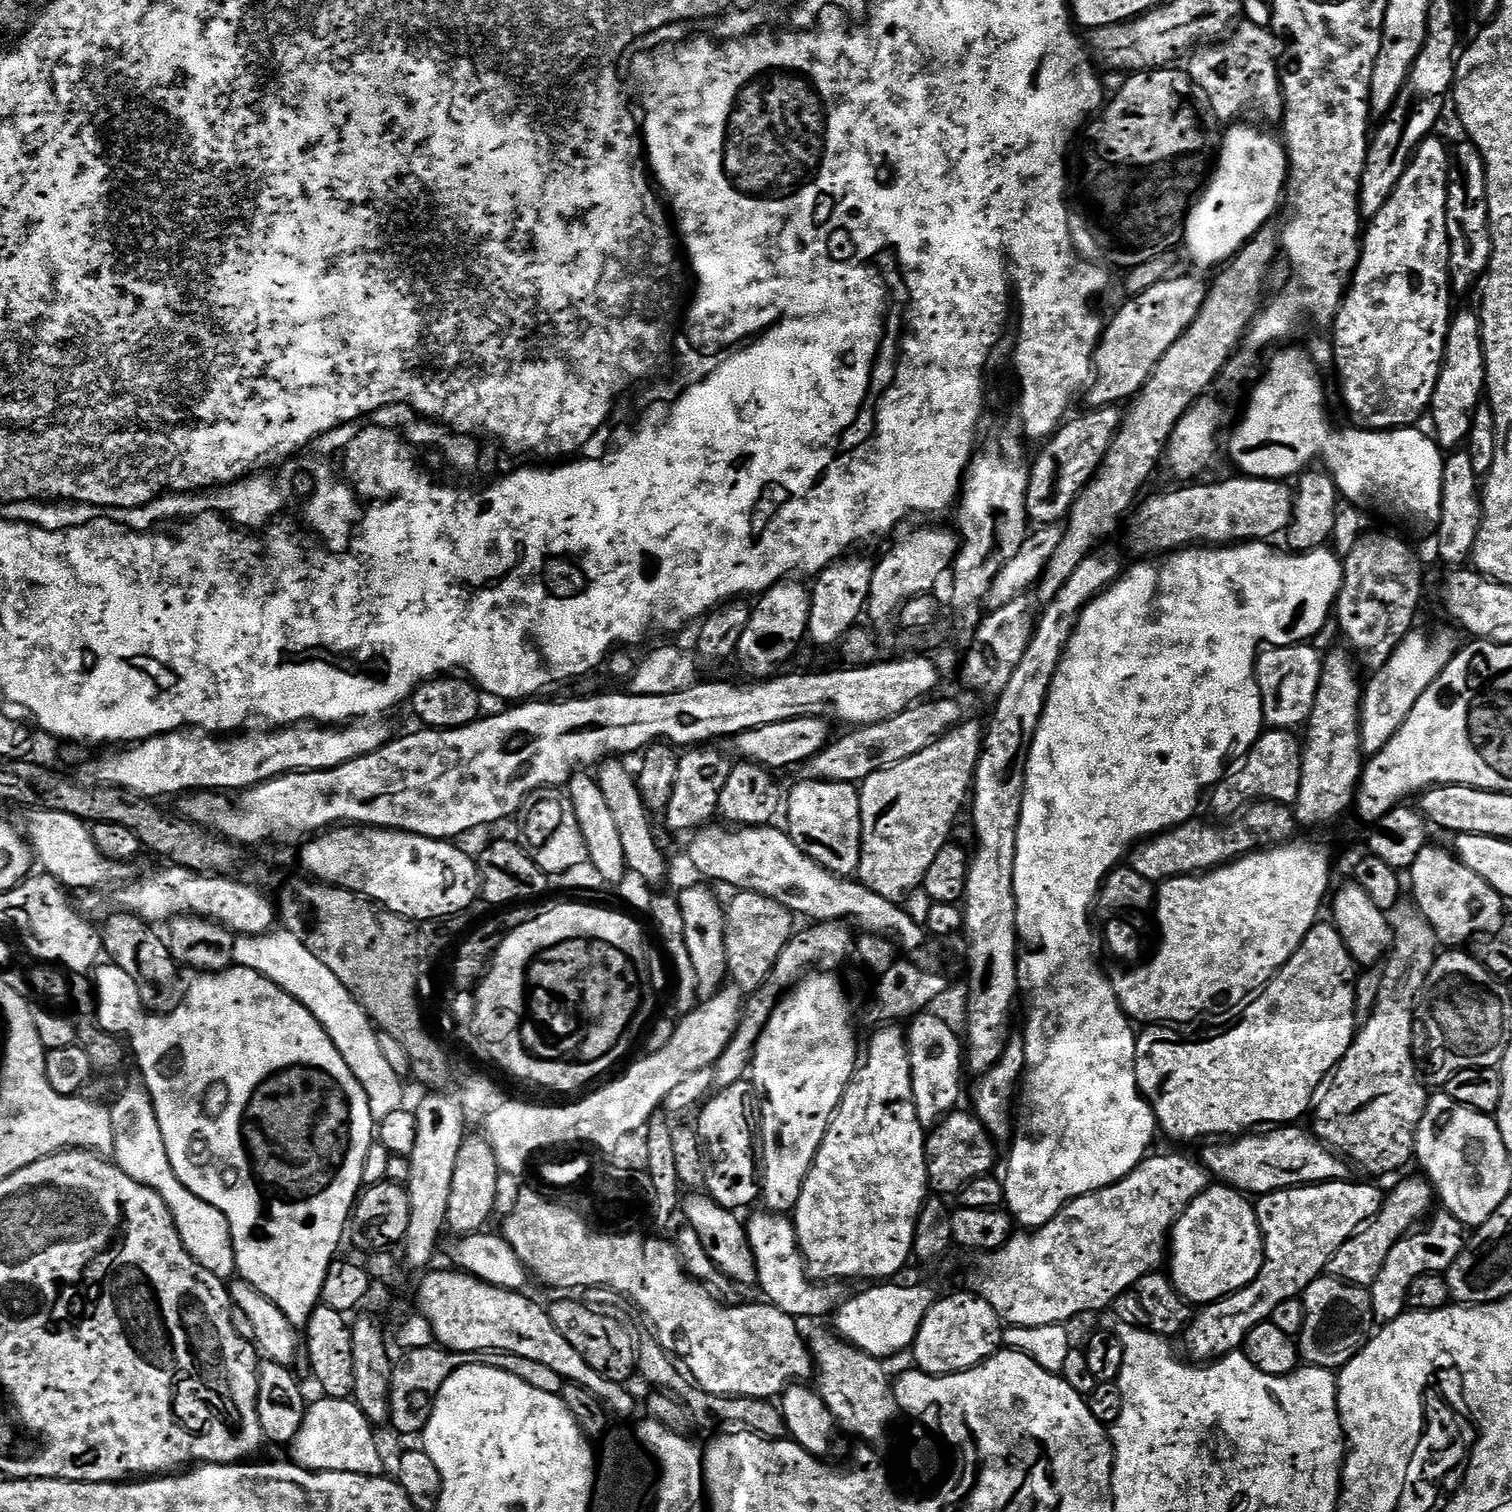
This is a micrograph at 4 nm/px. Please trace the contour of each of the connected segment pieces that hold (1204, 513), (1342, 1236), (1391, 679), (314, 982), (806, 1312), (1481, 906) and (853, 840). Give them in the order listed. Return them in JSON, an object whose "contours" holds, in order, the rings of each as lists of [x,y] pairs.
{"contours":[[[[1232,474],[1229,480],[1220,480],[1217,484],[1200,483],[1204,482],[1176,486],[1173,492],[1160,492],[1157,496],[1145,495],[1133,507],[1127,517],[1126,528],[1128,524],[1128,548],[1136,558],[1156,558],[1161,553],[1167,554],[1189,546],[1231,546],[1245,542],[1272,542],[1279,532],[1280,535],[1287,533],[1296,501],[1296,493],[1291,483],[1243,474]]],[[[1351,1179],[1347,1180],[1328,1180],[1325,1184],[1302,1184],[1298,1188],[1283,1188],[1277,1192],[1268,1192],[1265,1196],[1259,1197],[1255,1201],[1254,1207],[1256,1210],[1256,1217],[1260,1223],[1260,1233],[1264,1235],[1264,1265],[1258,1274],[1258,1278],[1254,1278],[1254,1282],[1250,1282],[1250,1286],[1246,1286],[1242,1290],[1233,1292],[1230,1296],[1223,1296],[1220,1300],[1214,1301],[1213,1304],[1203,1305],[1193,1315],[1192,1319],[1188,1321],[1187,1328],[1182,1333],[1182,1341],[1188,1347],[1188,1352],[1193,1361],[1196,1362],[1215,1362],[1222,1356],[1229,1356],[1231,1352],[1237,1351],[1243,1345],[1246,1334],[1250,1334],[1250,1330],[1254,1330],[1254,1326],[1271,1321],[1274,1309],[1277,1308],[1278,1302],[1286,1302],[1287,1300],[1294,1300],[1303,1297],[1305,1290],[1310,1286],[1310,1282],[1314,1282],[1319,1276],[1325,1275],[1330,1258],[1334,1258],[1337,1250],[1344,1245],[1345,1242],[1357,1232],[1361,1231],[1367,1225],[1369,1220],[1374,1219],[1380,1213],[1381,1206],[1384,1205],[1385,1193],[1379,1192],[1372,1184],[1352,1184]]],[[[1413,630],[1390,654],[1386,666],[1375,673],[1372,681],[1367,681],[1362,692],[1360,706],[1360,746],[1365,753],[1381,752],[1398,734],[1402,722],[1414,710],[1414,702],[1426,694],[1426,690],[1440,677],[1442,670],[1451,662],[1458,651],[1456,636],[1452,632],[1436,632],[1429,638],[1426,633]]],[[[273,930],[255,938],[237,935],[232,942],[232,964],[262,974],[270,982],[286,990],[286,994],[302,1002],[302,1006],[306,1006],[310,1014],[314,1014],[314,1018],[326,1030],[330,1042],[334,1042],[338,1054],[346,1058],[346,1066],[350,1066],[362,1090],[366,1090],[373,1121],[379,1122],[389,1114],[394,1114],[394,1110],[405,1107],[405,1081],[382,1055],[382,1046],[378,1046],[381,1033],[376,1025],[365,1014],[362,1005],[350,994],[350,990],[346,990],[346,986],[342,986],[342,982],[334,978],[331,970],[318,962],[318,958],[314,958],[314,954],[306,950],[306,946],[302,946],[294,933]]],[[[767,1210],[753,1211],[752,1217],[747,1217],[748,1241],[750,1250],[754,1254],[756,1263],[756,1284],[764,1291],[763,1299],[774,1305],[778,1310],[785,1312],[787,1316],[803,1318],[803,1316],[824,1316],[833,1311],[841,1303],[841,1285],[836,1282],[817,1282],[808,1275],[804,1257],[800,1255],[800,1243],[796,1241],[796,1225],[787,1215]]],[[[1425,846],[1414,858],[1410,869],[1412,896],[1416,909],[1424,916],[1437,941],[1444,946],[1464,946],[1471,936],[1491,934],[1505,923],[1504,897],[1478,878],[1470,866],[1466,866],[1451,851]]],[[[803,778],[786,792],[786,812],[788,808],[788,837],[795,842],[818,866],[828,872],[845,878],[851,877],[860,867],[860,843],[862,842],[862,822],[860,821],[860,794],[856,784],[830,782]]]]}

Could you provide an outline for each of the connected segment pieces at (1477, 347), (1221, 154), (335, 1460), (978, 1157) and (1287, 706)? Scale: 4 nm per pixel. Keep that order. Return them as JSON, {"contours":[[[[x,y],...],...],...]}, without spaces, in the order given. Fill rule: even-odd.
{"contours":[[[[1475,311],[1453,315],[1444,340],[1444,363],[1430,405],[1434,439],[1441,449],[1456,450],[1467,441],[1476,407],[1486,392],[1484,378],[1484,339],[1480,333],[1480,317]],[[1436,431],[1436,432],[1435,432]]],[[[1236,122],[1227,133],[1223,133],[1218,149],[1218,159],[1210,172],[1210,179],[1205,183],[1198,199],[1193,203],[1187,220],[1182,229],[1184,248],[1188,256],[1200,268],[1223,266],[1269,223],[1268,220],[1276,212],[1276,207],[1281,207],[1282,197],[1286,192],[1286,185],[1290,175],[1288,154],[1285,145],[1276,140],[1268,132],[1260,128],[1251,128],[1248,124]]],[[[319,1398],[307,1405],[304,1421],[290,1445],[291,1463],[312,1472],[349,1472],[363,1476],[379,1476],[385,1471],[380,1448],[376,1445],[374,1426],[362,1414],[356,1401]]],[[[954,1110],[935,1125],[925,1139],[929,1187],[940,1196],[955,1195],[966,1182],[989,1175],[994,1169],[995,1143],[977,1117],[969,1111]]],[[[1305,642],[1294,646],[1282,646],[1281,648],[1265,647],[1256,658],[1256,681],[1262,698],[1262,710],[1264,722],[1272,730],[1296,730],[1296,727],[1307,725],[1308,716],[1312,713],[1314,698],[1320,681],[1321,653],[1312,649],[1311,643]]]]}

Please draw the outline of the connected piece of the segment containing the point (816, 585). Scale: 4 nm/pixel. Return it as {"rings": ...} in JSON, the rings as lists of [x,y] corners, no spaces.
{"rings":[[[851,556],[841,558],[830,567],[823,568],[811,581],[812,601],[808,615],[807,639],[813,640],[820,648],[828,648],[831,644],[839,645],[849,630],[857,627],[859,620],[856,619],[865,615],[870,582],[874,578],[876,565],[871,559],[868,561],[860,556]]]}

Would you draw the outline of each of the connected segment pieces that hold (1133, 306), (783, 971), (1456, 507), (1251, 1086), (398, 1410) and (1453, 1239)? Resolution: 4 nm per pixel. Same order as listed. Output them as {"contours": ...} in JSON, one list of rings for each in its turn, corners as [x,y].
{"contours":[[[[1173,275],[1158,282],[1158,286],[1150,286],[1150,290],[1125,299],[1112,321],[1105,323],[1094,357],[1094,379],[1087,389],[1092,408],[1111,408],[1131,401],[1150,378],[1154,366],[1158,366],[1162,354],[1182,338],[1190,322],[1198,316],[1198,310],[1202,310],[1209,285],[1196,276],[1180,275]]],[[[826,920],[823,922],[812,922],[807,925],[809,928],[793,931],[792,936],[786,942],[782,954],[778,954],[778,962],[774,962],[772,973],[763,988],[759,989],[747,1001],[743,1009],[735,1032],[732,1033],[732,1041],[726,1046],[724,1053],[716,1059],[714,1065],[714,1084],[717,1089],[725,1088],[731,1084],[737,1084],[739,1080],[749,1075],[752,1063],[752,1053],[756,1050],[756,1039],[760,1037],[760,1031],[767,1024],[772,1009],[776,1007],[785,990],[791,989],[801,976],[809,970],[832,970],[847,958],[848,952],[853,951],[854,936],[848,933],[849,925],[844,922]]],[[[1456,450],[1444,461],[1442,474],[1442,514],[1440,526],[1434,533],[1436,552],[1448,564],[1460,566],[1472,554],[1472,547],[1478,538],[1480,519],[1484,517],[1482,507],[1482,488],[1474,474],[1470,454],[1467,450]]],[[[1318,922],[1308,931],[1306,938],[1300,944],[1300,949],[1279,968],[1276,975],[1259,992],[1255,993],[1243,1005],[1244,1013],[1241,1014],[1240,1021],[1230,1025],[1225,1032],[1216,1032],[1213,1036],[1202,1037],[1201,1040],[1184,1040],[1183,1034],[1180,1033],[1183,1031],[1177,1030],[1175,1027],[1145,1027],[1148,1029],[1145,1032],[1141,1031],[1136,1038],[1136,1085],[1140,1087],[1140,1094],[1147,1100],[1148,1105],[1152,1108],[1152,1113],[1156,1115],[1159,1131],[1165,1132],[1172,1140],[1201,1139],[1200,1141],[1203,1141],[1205,1138],[1235,1138],[1249,1130],[1259,1129],[1261,1126],[1292,1126],[1300,1122],[1304,1115],[1307,1117],[1313,1107],[1318,1089],[1346,1054],[1346,1050],[1352,1045],[1353,1036],[1358,1031],[1356,986],[1352,968],[1354,969],[1354,961],[1348,953],[1348,948],[1344,945],[1344,939],[1340,936],[1339,930],[1331,923]]],[[[433,1346],[422,1350],[407,1350],[404,1357],[395,1361],[390,1386],[391,1427],[396,1427],[404,1436],[419,1437],[428,1424],[430,1398],[442,1390],[446,1378],[462,1366],[473,1363],[471,1352],[450,1352],[443,1346]]],[[[1447,1210],[1438,1212],[1419,1230],[1400,1239],[1384,1260],[1378,1278],[1370,1286],[1372,1315],[1377,1321],[1391,1322],[1404,1315],[1408,1291],[1418,1277],[1427,1272],[1447,1273],[1449,1266],[1458,1258],[1458,1254],[1462,1254],[1466,1243],[1466,1225],[1458,1222],[1458,1218],[1451,1216]]]]}

